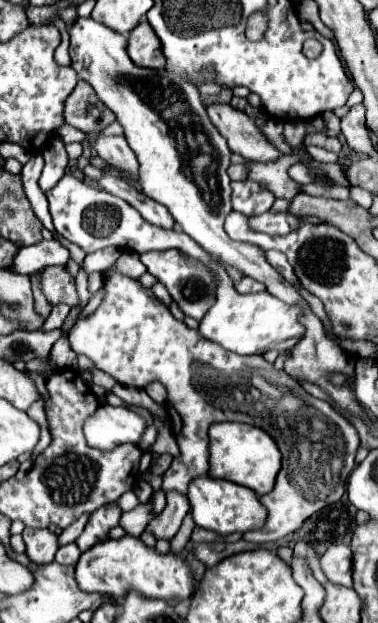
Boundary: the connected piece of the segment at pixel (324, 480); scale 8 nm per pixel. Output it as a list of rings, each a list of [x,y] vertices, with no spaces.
[[[108,269],[104,273],[106,295],[100,303],[100,307],[84,317],[84,331],[70,331],[70,347],[76,353],[86,355],[96,363],[96,367],[116,381],[120,385],[138,387],[142,389],[150,381],[160,381],[168,389],[168,417],[172,427],[172,433],[180,447],[180,457],[172,461],[170,469],[164,473],[162,491],[178,491],[184,493],[190,479],[208,473],[210,467],[209,452],[206,447],[208,441],[208,427],[216,421],[242,421],[252,423],[262,429],[266,429],[278,443],[282,451],[282,469],[276,477],[276,485],[270,493],[262,495],[258,501],[266,507],[268,519],[262,529],[246,531],[244,539],[250,543],[268,543],[278,541],[296,529],[318,509],[340,501],[340,497],[346,491],[346,481],[350,471],[354,469],[354,457],[360,447],[360,439],[356,429],[348,423],[346,417],[338,415],[328,403],[308,395],[286,371],[278,371],[272,363],[264,361],[260,355],[236,355],[232,351],[222,349],[220,345],[208,343],[200,337],[198,331],[188,329],[184,323],[176,321],[168,307],[156,299],[156,295],[150,289],[144,289],[140,281],[122,275],[114,269]]]

